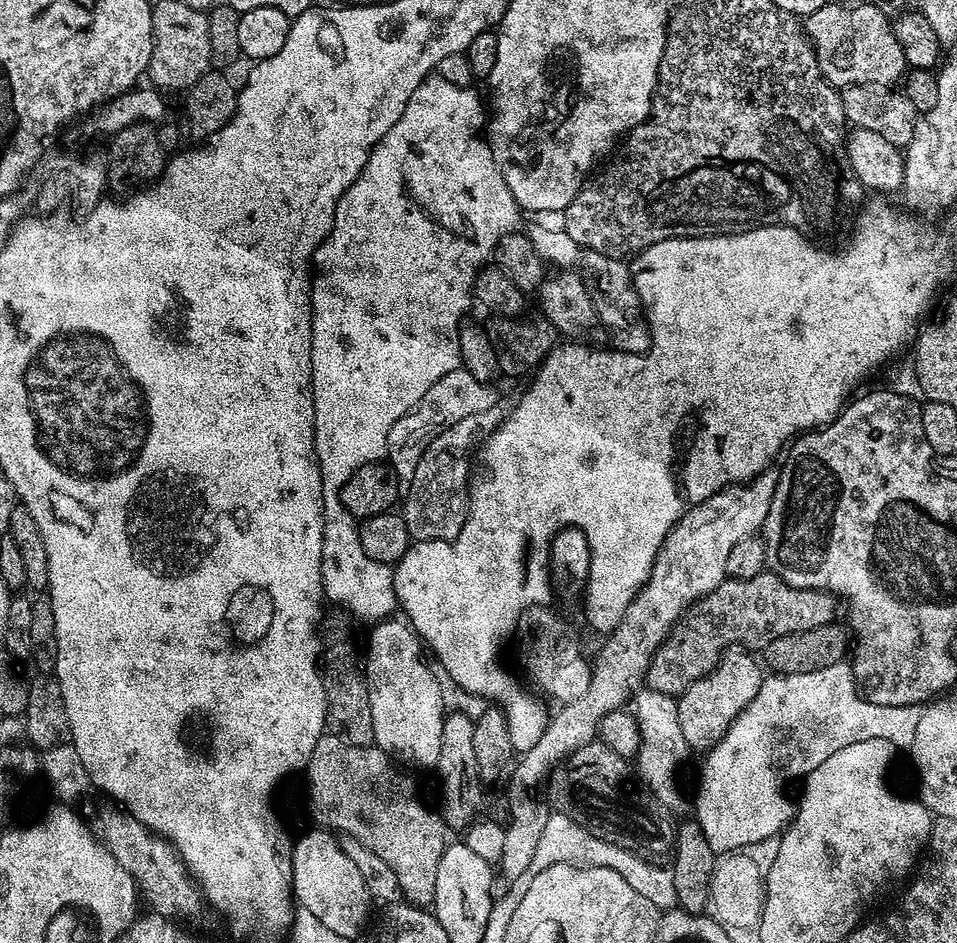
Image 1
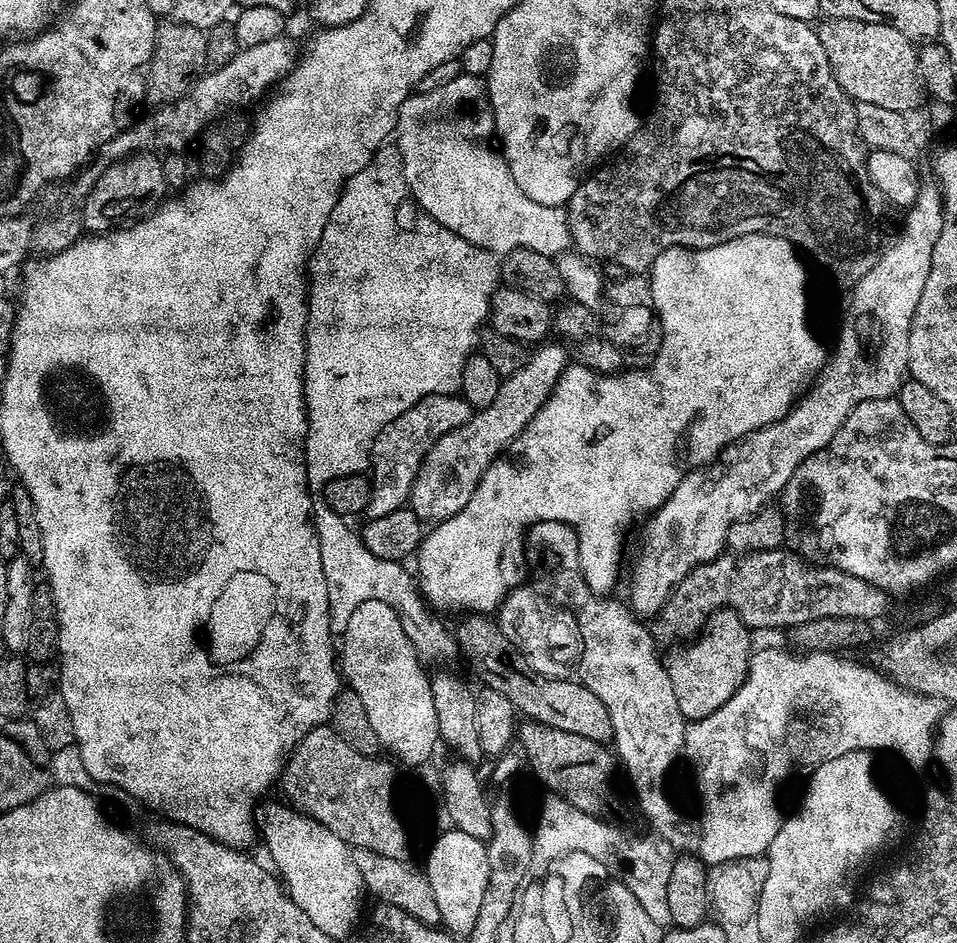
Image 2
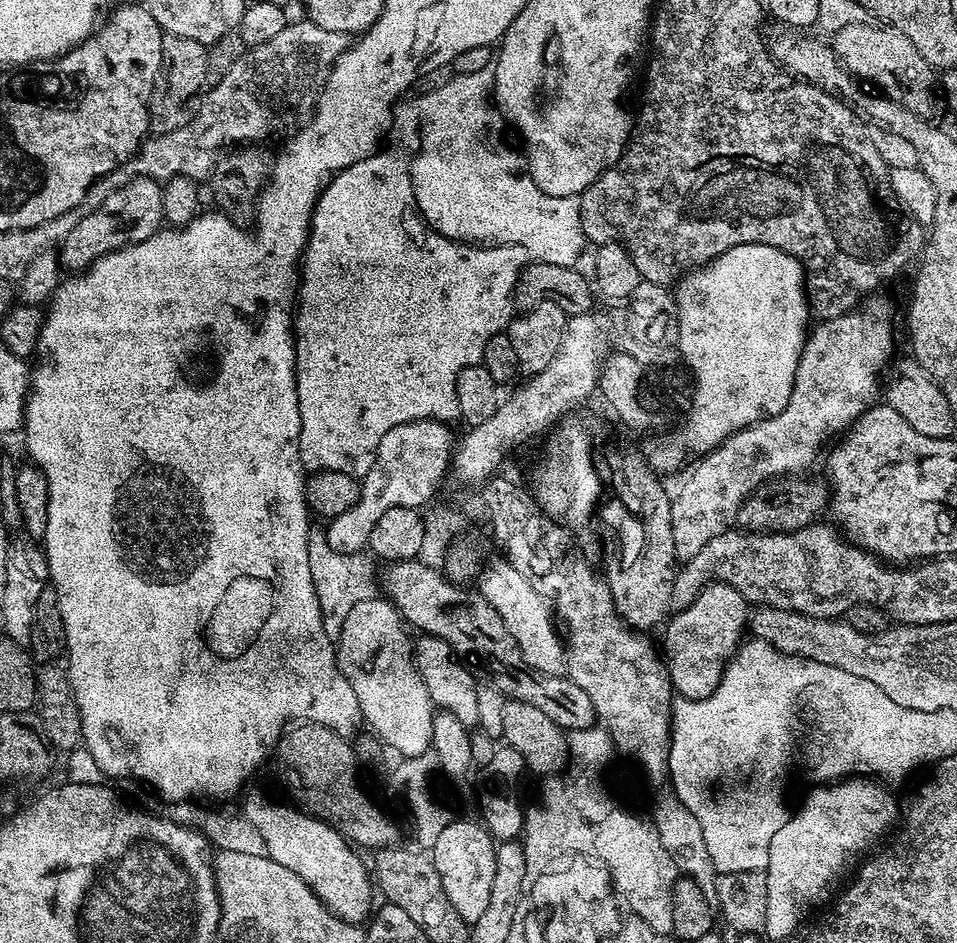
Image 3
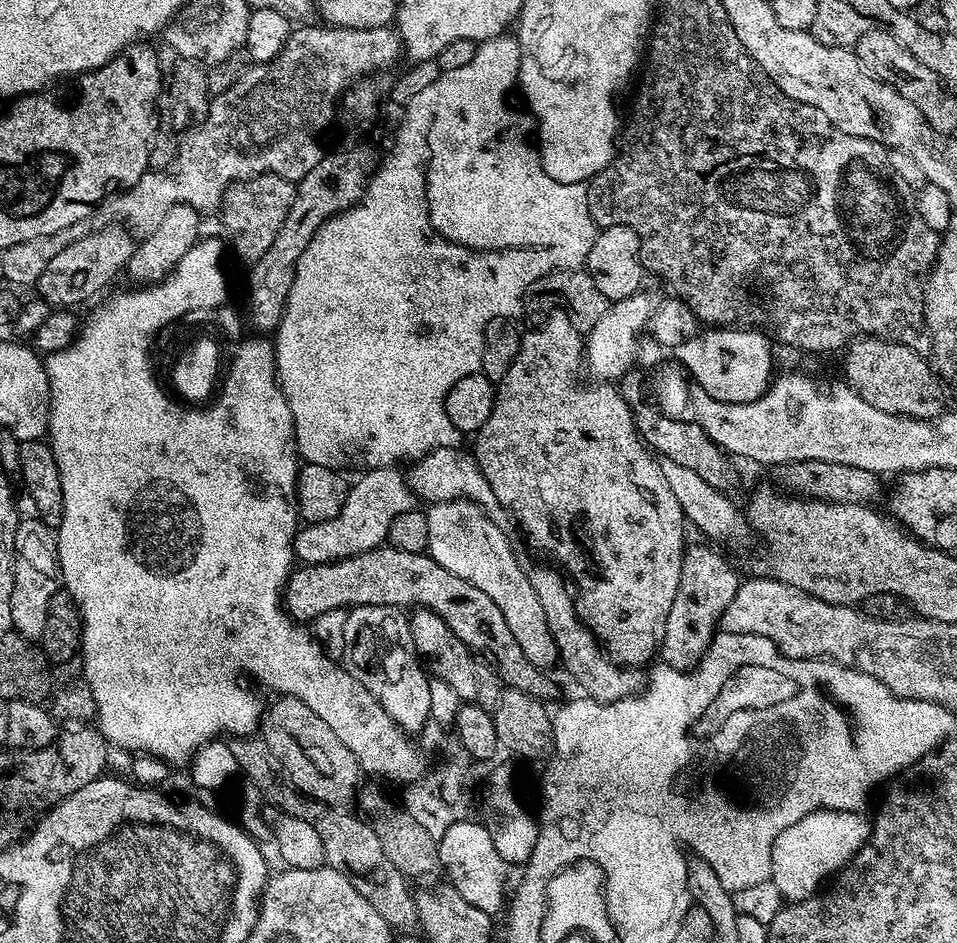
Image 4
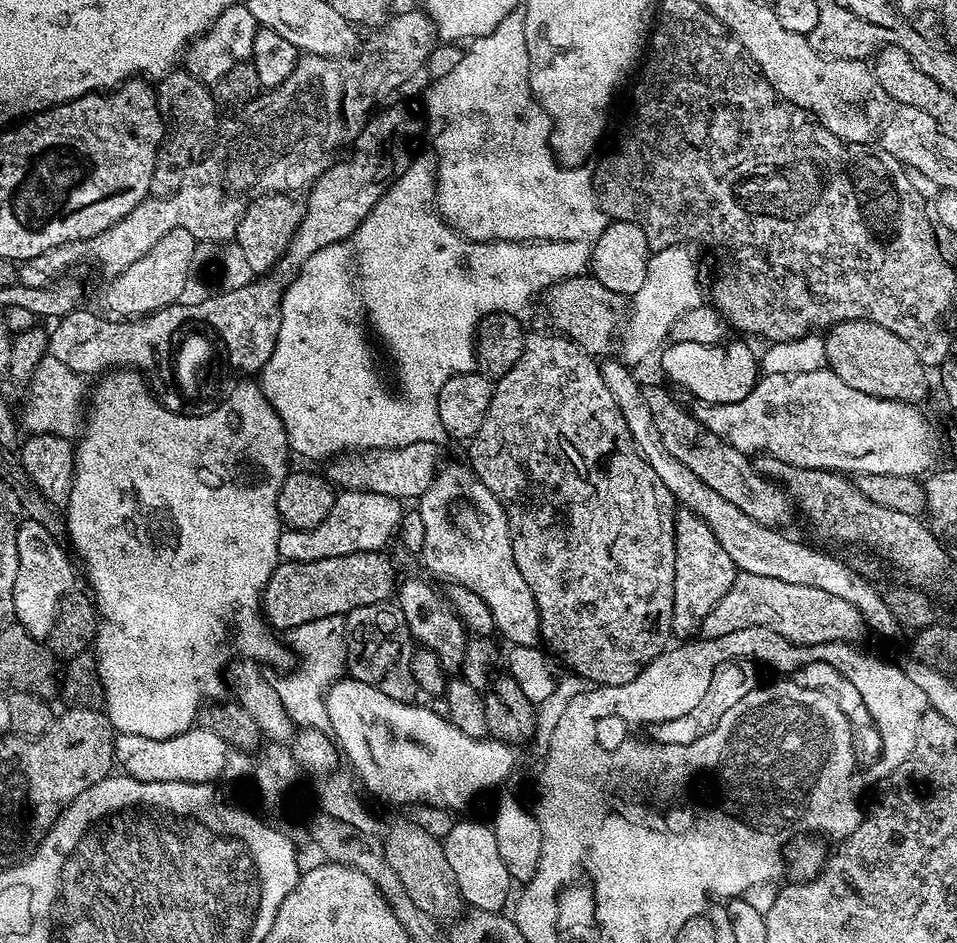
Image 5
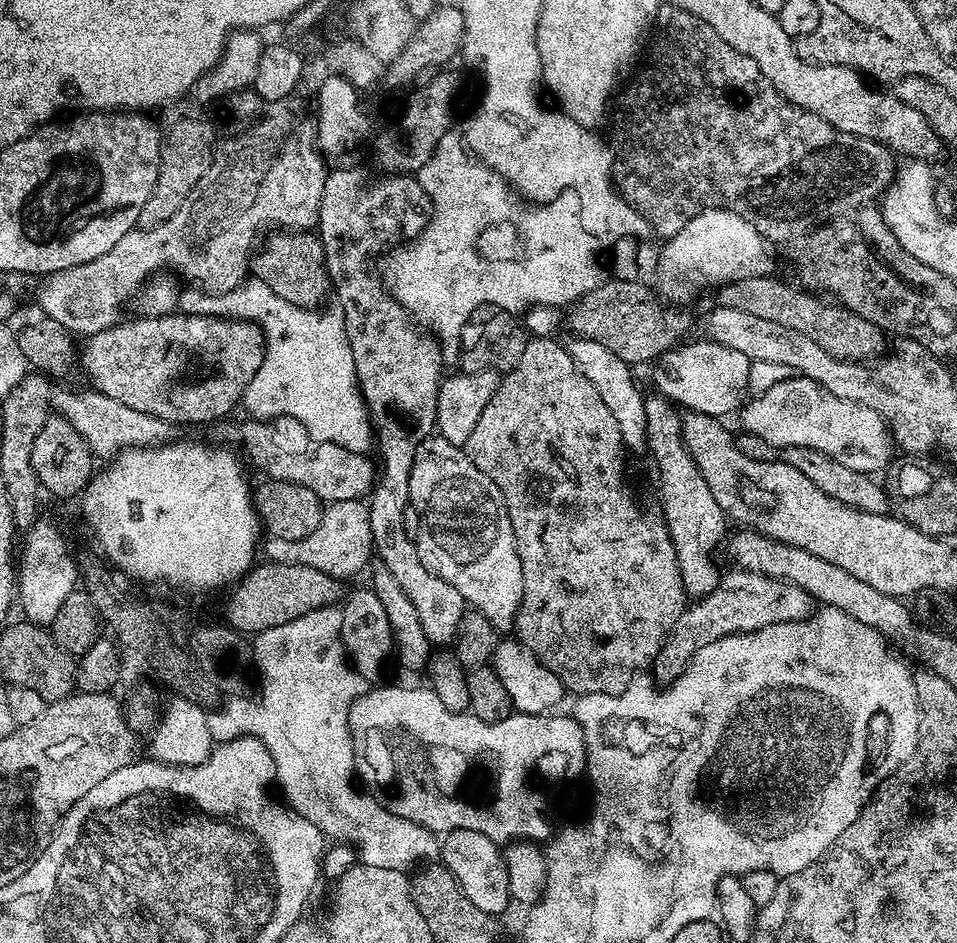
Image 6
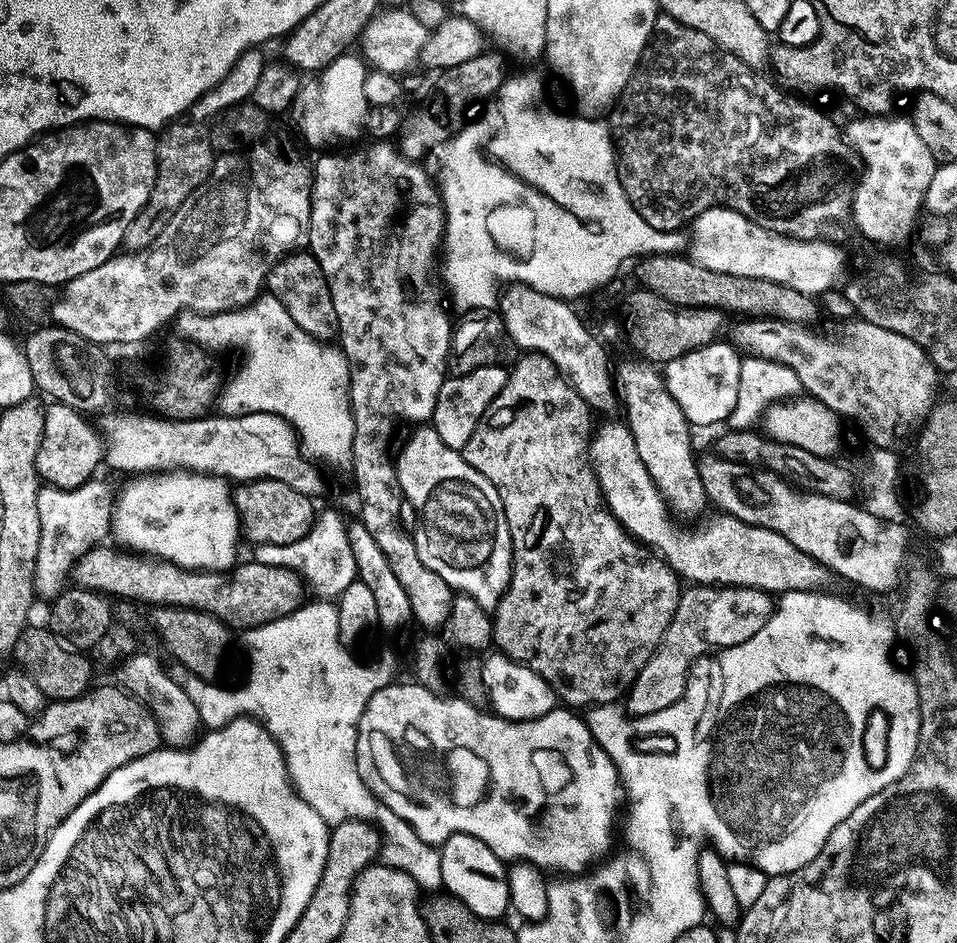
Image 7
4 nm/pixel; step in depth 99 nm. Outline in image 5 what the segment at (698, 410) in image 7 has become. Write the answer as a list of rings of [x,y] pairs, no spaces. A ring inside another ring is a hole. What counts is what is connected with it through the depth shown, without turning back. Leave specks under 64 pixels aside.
[[[669,343],[663,349],[664,368],[668,372],[700,372],[699,399],[709,402],[741,400],[750,394],[758,379],[758,356],[744,344]]]

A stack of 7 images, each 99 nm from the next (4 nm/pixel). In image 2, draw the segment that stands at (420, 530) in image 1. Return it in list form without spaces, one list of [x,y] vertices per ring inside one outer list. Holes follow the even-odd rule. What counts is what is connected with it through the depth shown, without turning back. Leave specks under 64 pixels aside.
[[[541,343],[529,355],[522,370],[501,379],[498,398],[494,398],[490,406],[479,409],[470,418],[470,422],[446,433],[428,451],[412,487],[410,507],[418,519],[423,522],[439,522],[449,520],[461,512],[466,502],[470,502],[488,467],[515,445],[516,439],[523,434],[534,414],[542,410],[558,378],[570,363],[569,349],[563,343],[552,343]]]

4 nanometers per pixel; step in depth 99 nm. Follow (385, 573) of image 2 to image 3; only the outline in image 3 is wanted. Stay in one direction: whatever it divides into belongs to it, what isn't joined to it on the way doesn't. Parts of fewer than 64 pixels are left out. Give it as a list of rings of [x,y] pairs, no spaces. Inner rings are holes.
[[[327,542],[309,543],[308,553],[310,554],[310,574],[314,578],[318,602],[324,615],[326,634],[339,638],[342,634],[342,626],[346,622],[346,614],[350,614],[350,610],[354,610],[358,602],[366,602],[377,595],[375,568],[377,565],[367,555],[359,552],[337,552]]]

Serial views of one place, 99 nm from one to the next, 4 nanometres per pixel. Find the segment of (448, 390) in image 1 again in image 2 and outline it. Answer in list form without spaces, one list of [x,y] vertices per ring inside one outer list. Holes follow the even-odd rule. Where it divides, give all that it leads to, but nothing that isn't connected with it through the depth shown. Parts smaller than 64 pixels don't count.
[[[463,395],[428,396],[420,400],[406,414],[389,424],[380,433],[370,456],[370,479],[372,481],[372,500],[366,509],[368,520],[382,518],[394,510],[405,507],[411,501],[412,487],[420,467],[423,466],[428,451],[446,433],[462,427],[474,415],[474,409]]]

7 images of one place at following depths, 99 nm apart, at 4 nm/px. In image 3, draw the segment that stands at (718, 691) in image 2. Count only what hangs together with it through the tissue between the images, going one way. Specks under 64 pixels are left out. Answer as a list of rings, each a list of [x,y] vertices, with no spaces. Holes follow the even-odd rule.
[[[713,582],[700,591],[690,606],[679,609],[675,615],[663,629],[662,659],[668,665],[668,677],[673,689],[683,699],[701,700],[714,694],[724,667],[740,647],[740,635],[750,624],[750,605],[742,594],[738,594],[738,590],[734,590],[734,586]]]

